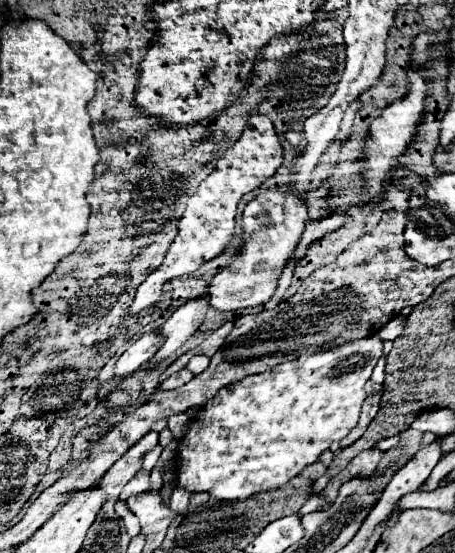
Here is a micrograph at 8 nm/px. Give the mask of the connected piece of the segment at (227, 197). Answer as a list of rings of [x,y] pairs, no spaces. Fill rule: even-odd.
[[[261,114],[251,116],[247,120],[247,126],[241,138],[231,148],[227,148],[227,152],[219,158],[215,170],[199,184],[199,190],[189,198],[185,214],[177,226],[179,232],[169,246],[165,262],[155,272],[151,272],[145,278],[145,282],[137,288],[133,304],[127,308],[127,316],[135,316],[137,312],[153,306],[159,300],[163,282],[175,276],[191,274],[205,260],[211,260],[223,252],[223,248],[229,244],[229,240],[235,234],[233,228],[235,228],[237,202],[241,200],[243,194],[261,186],[265,178],[273,176],[275,170],[281,166],[281,158],[283,158],[283,150],[281,150],[281,144],[277,140],[271,120]]]

